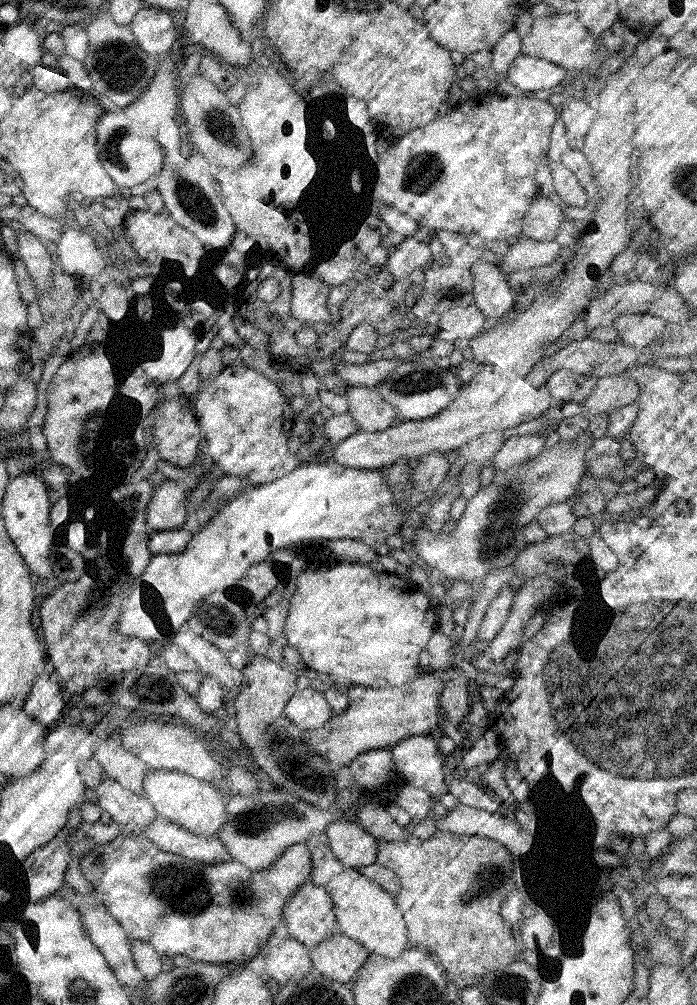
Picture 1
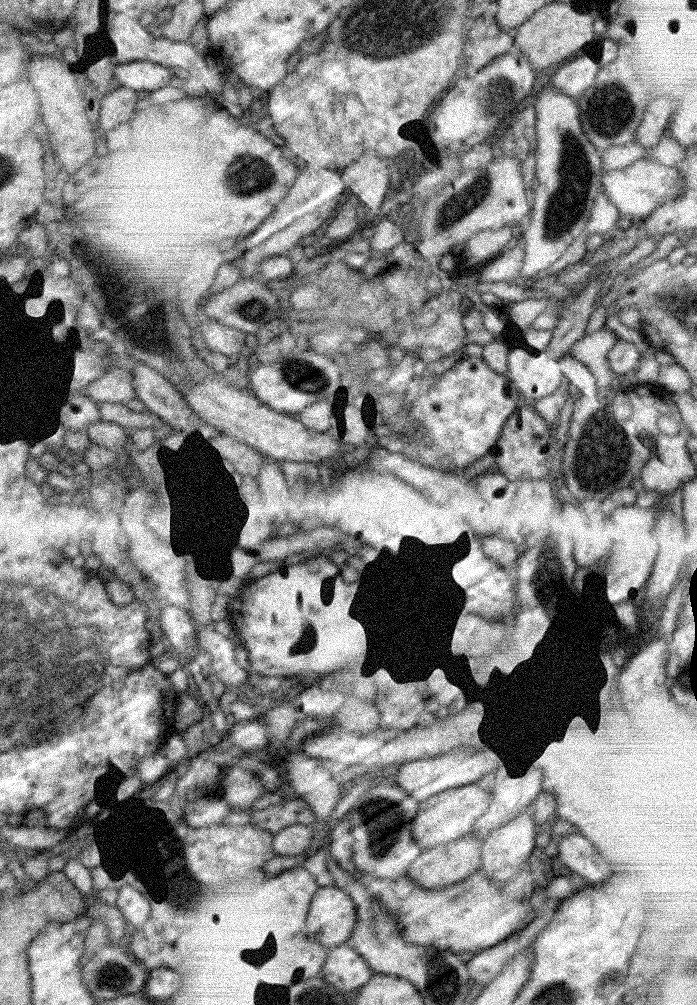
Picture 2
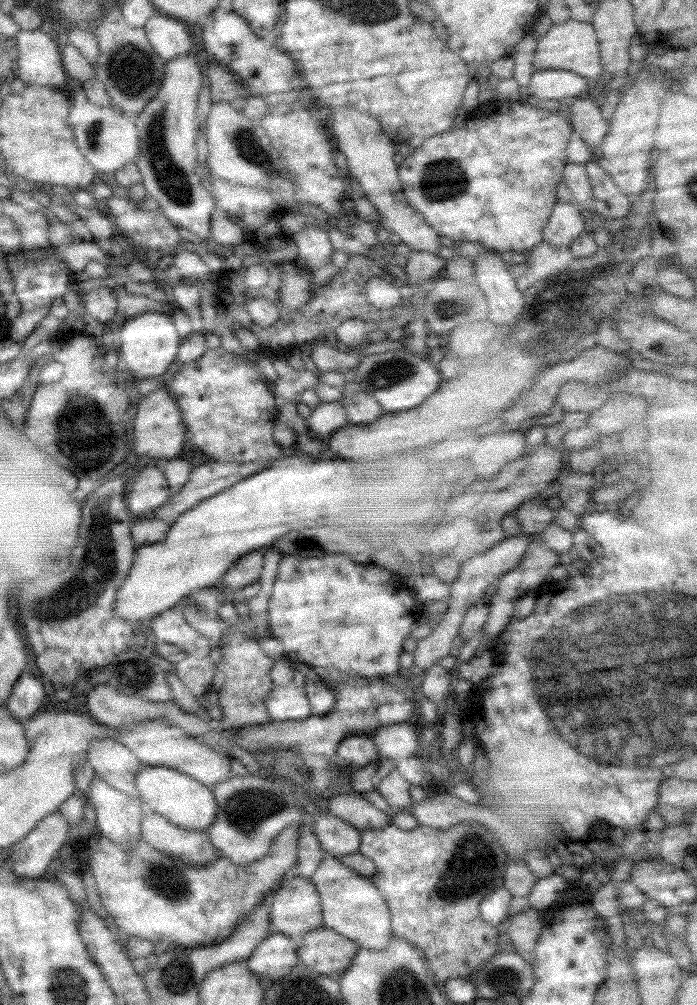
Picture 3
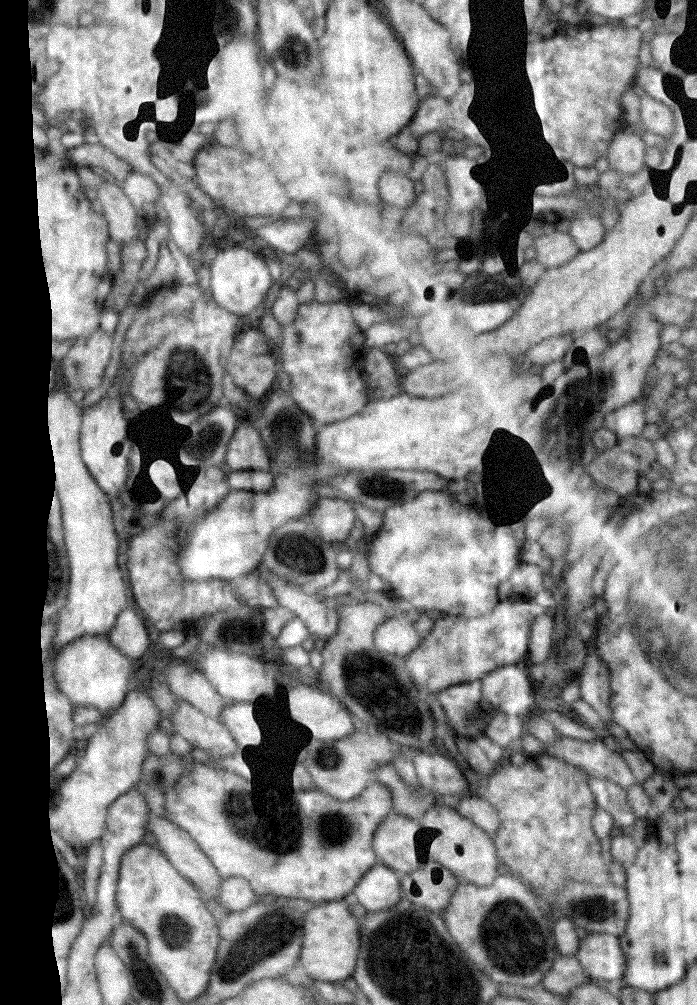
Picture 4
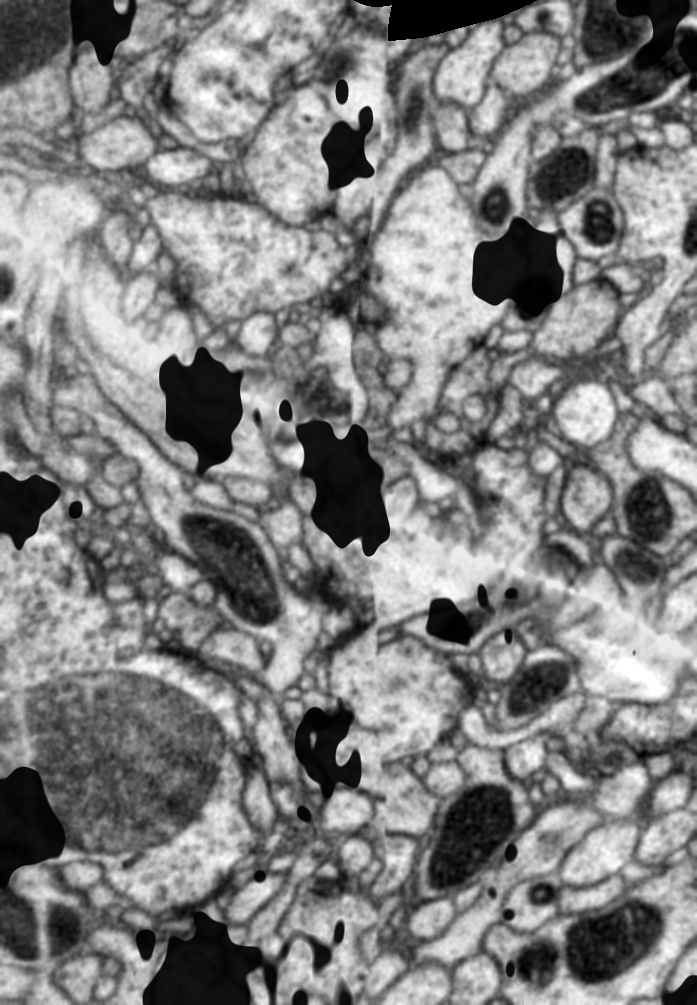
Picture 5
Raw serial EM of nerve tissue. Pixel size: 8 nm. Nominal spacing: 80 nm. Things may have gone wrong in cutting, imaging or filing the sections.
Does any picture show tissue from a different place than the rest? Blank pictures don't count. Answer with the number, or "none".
none

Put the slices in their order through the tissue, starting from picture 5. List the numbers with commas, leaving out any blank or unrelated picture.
5, 4, 1, 3, 2

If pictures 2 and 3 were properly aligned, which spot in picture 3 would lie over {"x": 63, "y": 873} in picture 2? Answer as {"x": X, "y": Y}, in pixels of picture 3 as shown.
{"x": 566, "y": 884}

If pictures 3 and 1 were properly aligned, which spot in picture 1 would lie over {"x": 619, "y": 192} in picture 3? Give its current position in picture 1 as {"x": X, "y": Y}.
{"x": 603, "y": 182}

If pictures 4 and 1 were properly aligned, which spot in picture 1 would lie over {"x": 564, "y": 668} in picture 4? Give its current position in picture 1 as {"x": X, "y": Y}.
{"x": 478, "y": 741}

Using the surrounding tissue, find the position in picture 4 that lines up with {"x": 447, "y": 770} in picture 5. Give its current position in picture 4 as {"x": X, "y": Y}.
{"x": 401, "y": 627}

